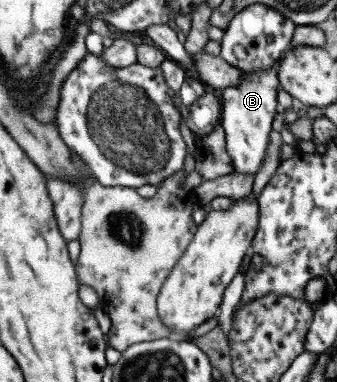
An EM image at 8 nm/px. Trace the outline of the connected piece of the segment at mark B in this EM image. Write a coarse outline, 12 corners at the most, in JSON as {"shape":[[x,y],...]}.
{"shape":[[281,59],[219,91],[233,172],[255,177],[278,109]]}

